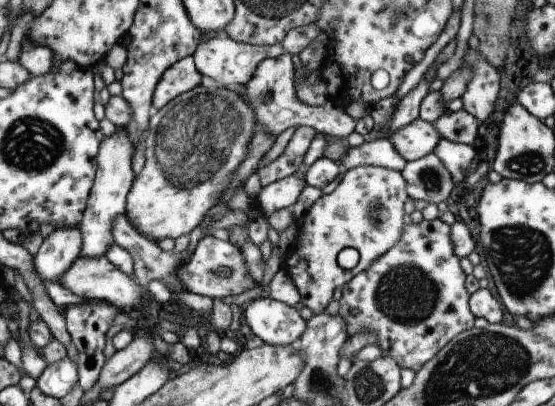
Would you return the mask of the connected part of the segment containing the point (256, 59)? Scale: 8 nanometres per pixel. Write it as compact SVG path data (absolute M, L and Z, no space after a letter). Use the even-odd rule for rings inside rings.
M214 36L206 41L200 41L191 54L196 70L204 77L215 82L217 86L224 87L229 91L242 92L242 87L250 80L256 65L266 58L277 58L283 52L280 43L249 45L230 37L218 38Z

